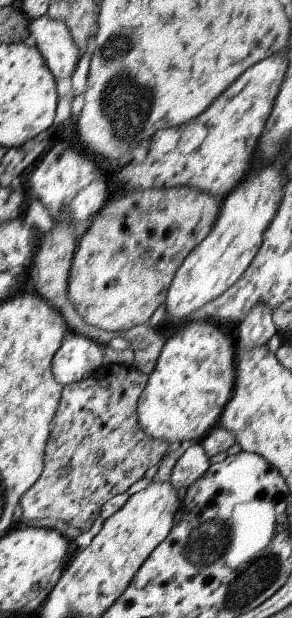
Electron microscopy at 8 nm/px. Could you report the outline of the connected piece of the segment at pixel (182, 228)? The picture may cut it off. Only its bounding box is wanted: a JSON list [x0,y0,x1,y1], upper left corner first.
[68,187,220,334]

